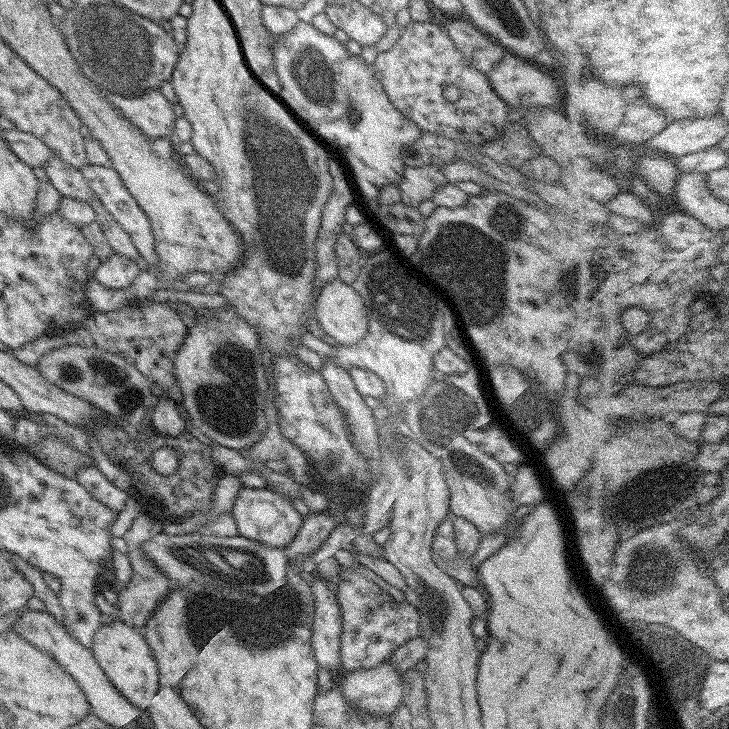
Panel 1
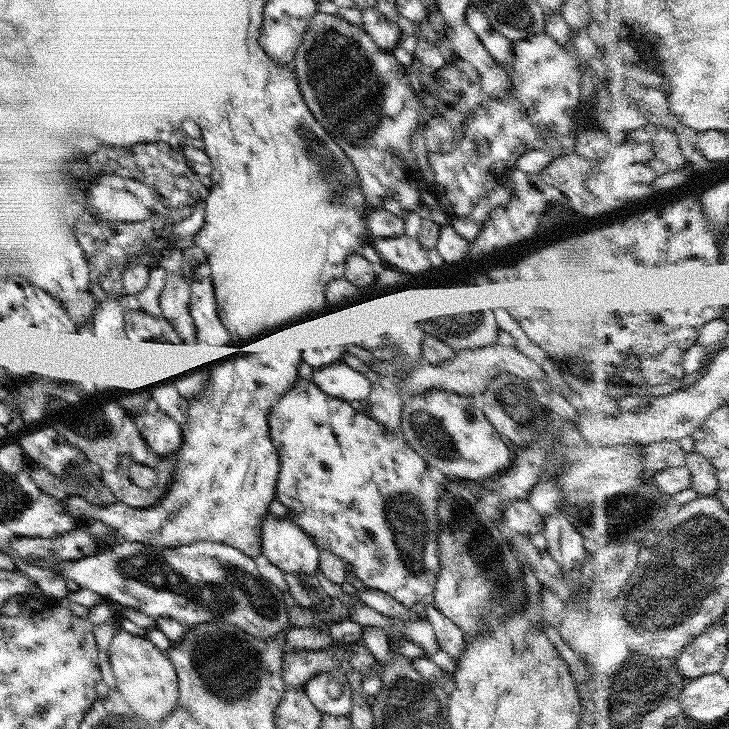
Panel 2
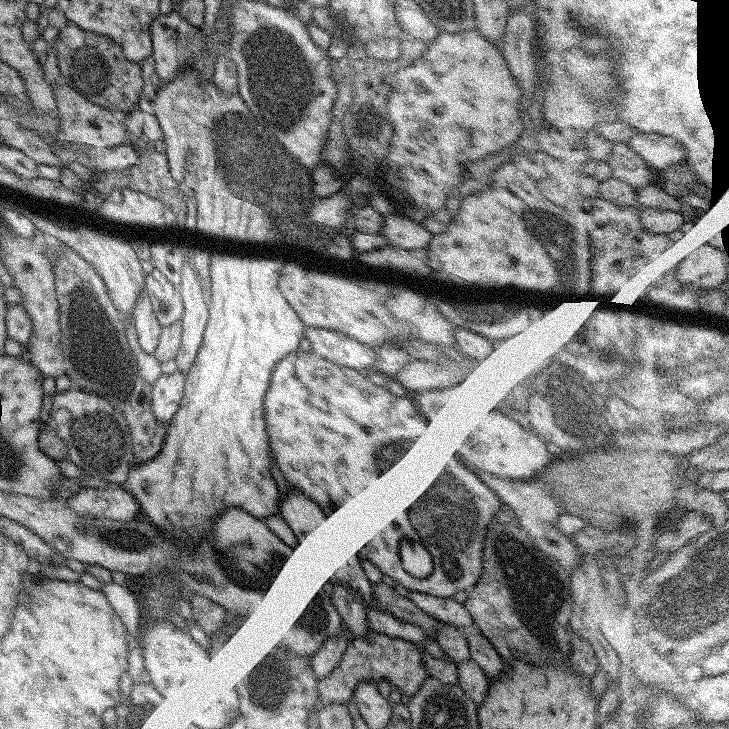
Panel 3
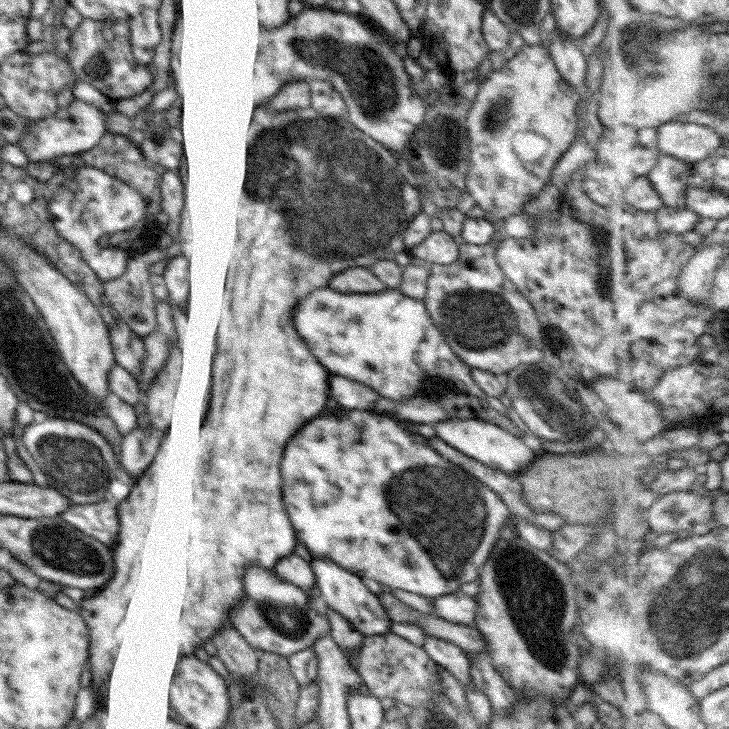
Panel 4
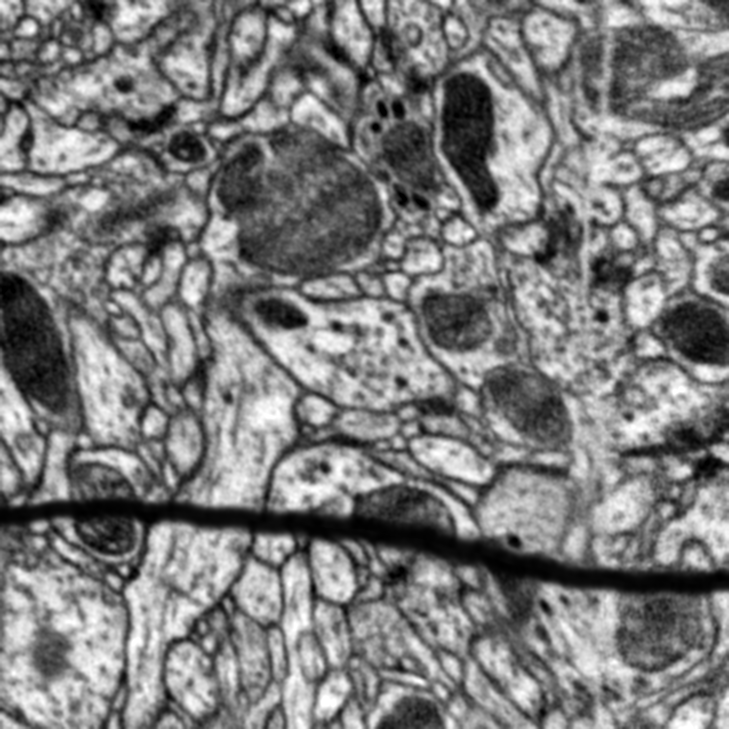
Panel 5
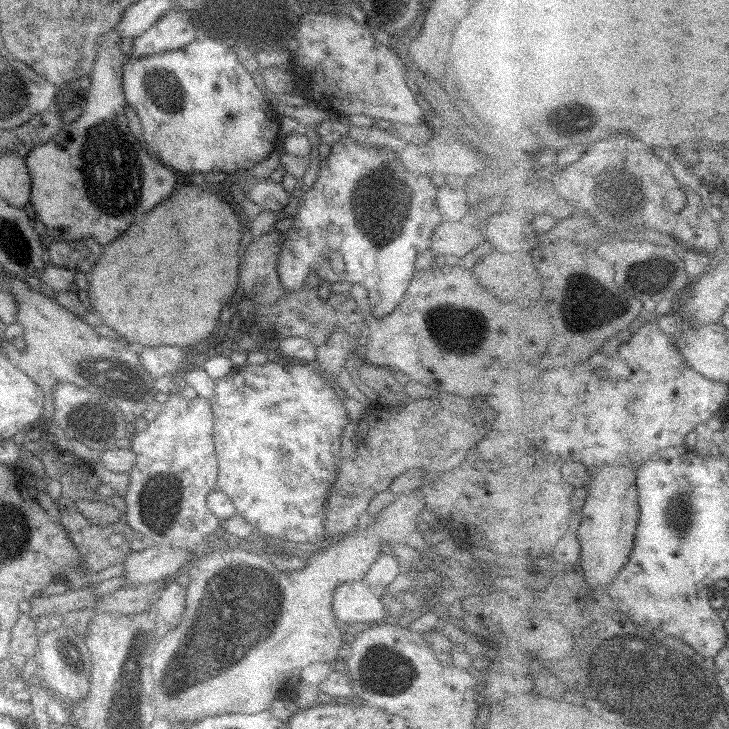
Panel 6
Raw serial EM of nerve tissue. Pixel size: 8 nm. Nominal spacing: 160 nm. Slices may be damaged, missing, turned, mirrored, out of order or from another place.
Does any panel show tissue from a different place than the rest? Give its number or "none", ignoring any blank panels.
6

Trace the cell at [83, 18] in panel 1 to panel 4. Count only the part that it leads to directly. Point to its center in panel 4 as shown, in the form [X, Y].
[101, 55]

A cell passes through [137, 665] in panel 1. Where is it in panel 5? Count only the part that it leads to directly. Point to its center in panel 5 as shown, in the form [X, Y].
[189, 676]

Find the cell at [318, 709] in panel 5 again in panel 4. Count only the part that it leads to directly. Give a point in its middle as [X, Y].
[366, 715]

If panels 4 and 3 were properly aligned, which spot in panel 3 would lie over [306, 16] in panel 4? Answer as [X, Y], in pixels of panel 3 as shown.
[217, 12]

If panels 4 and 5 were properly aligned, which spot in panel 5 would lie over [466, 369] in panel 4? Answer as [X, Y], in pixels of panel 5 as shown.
[444, 380]

